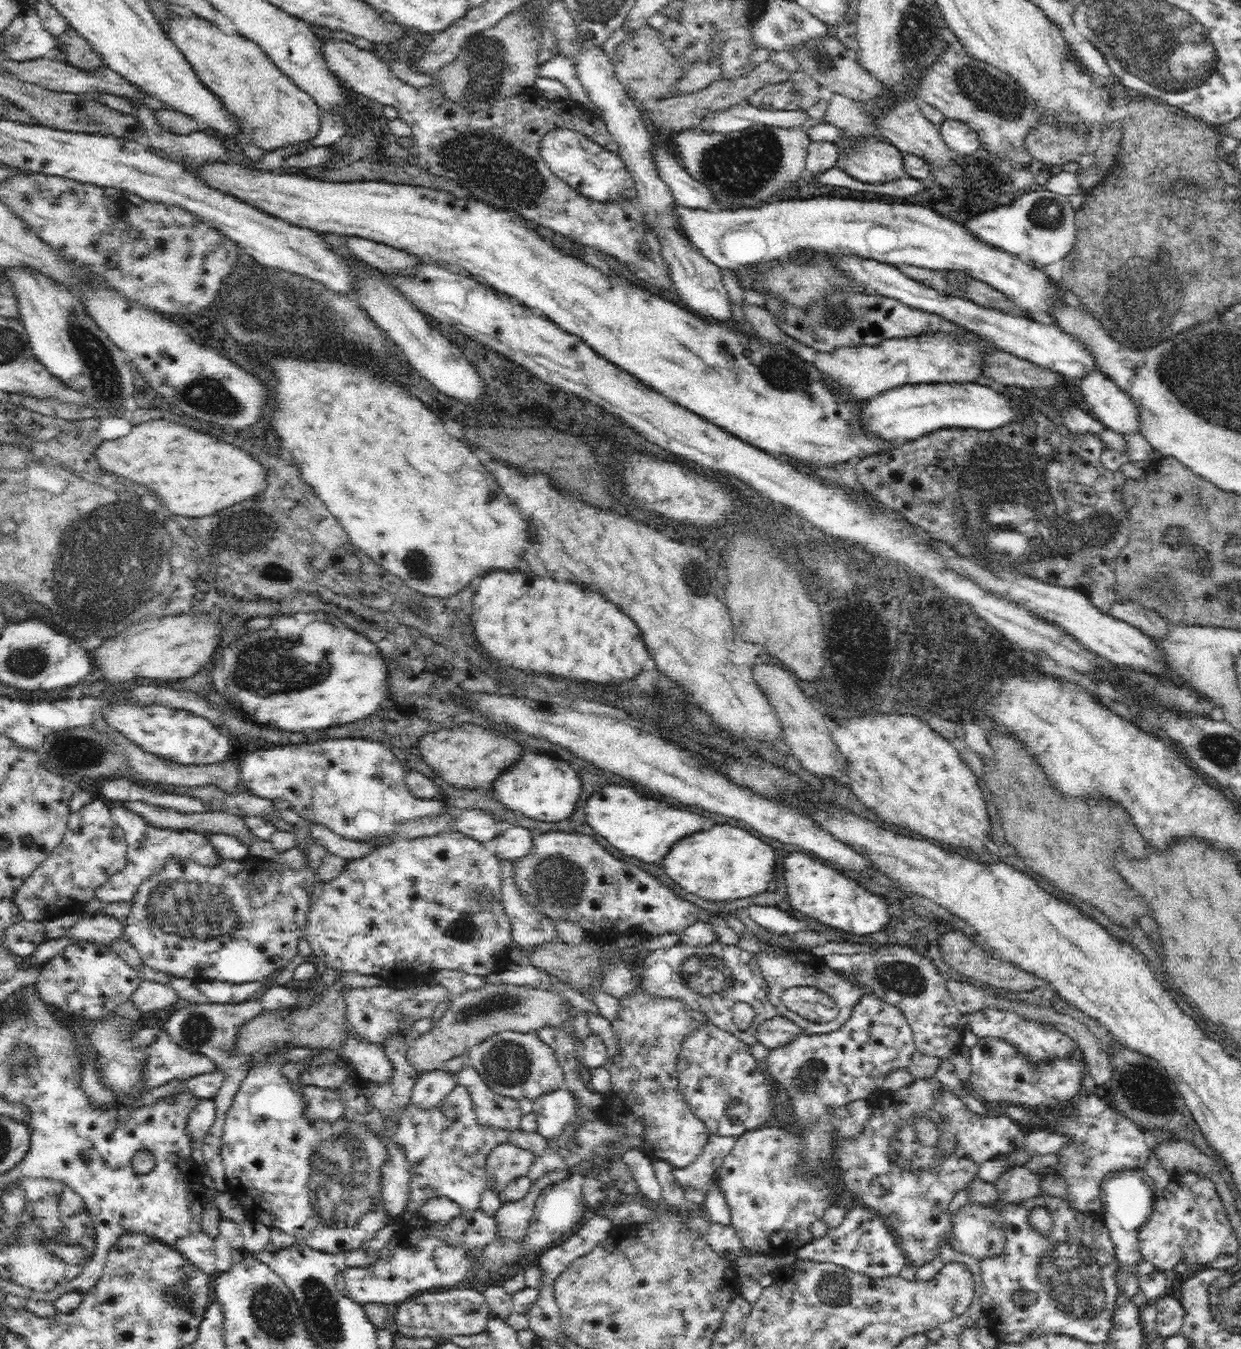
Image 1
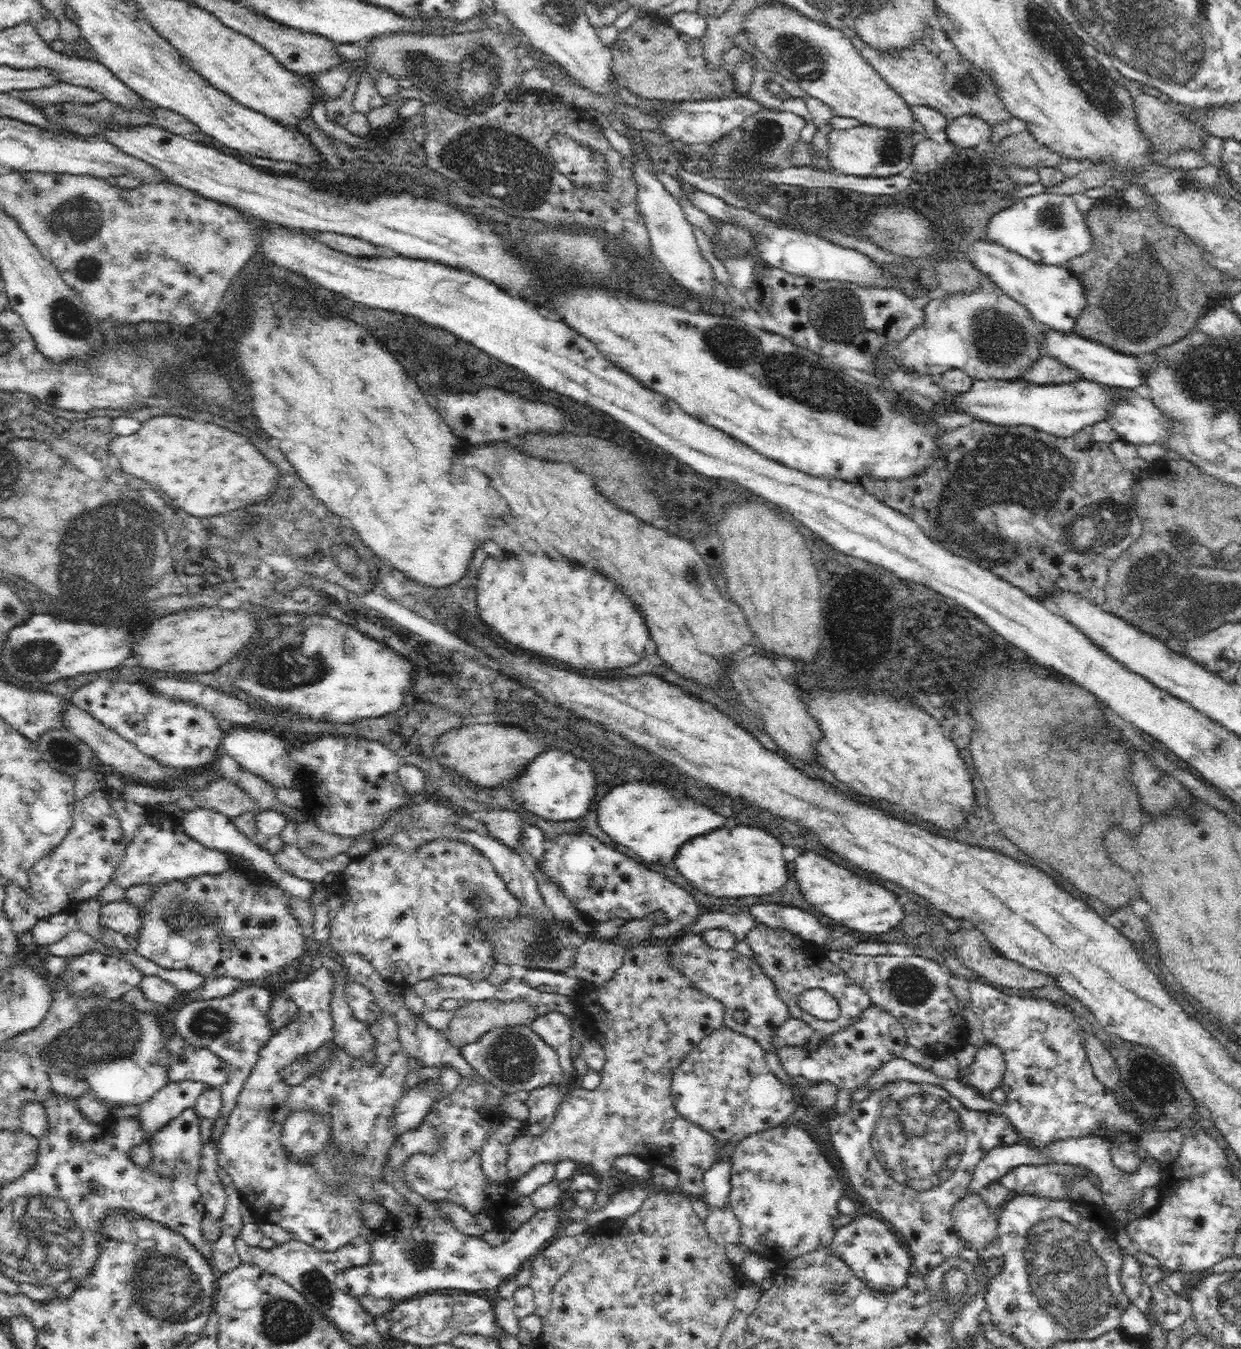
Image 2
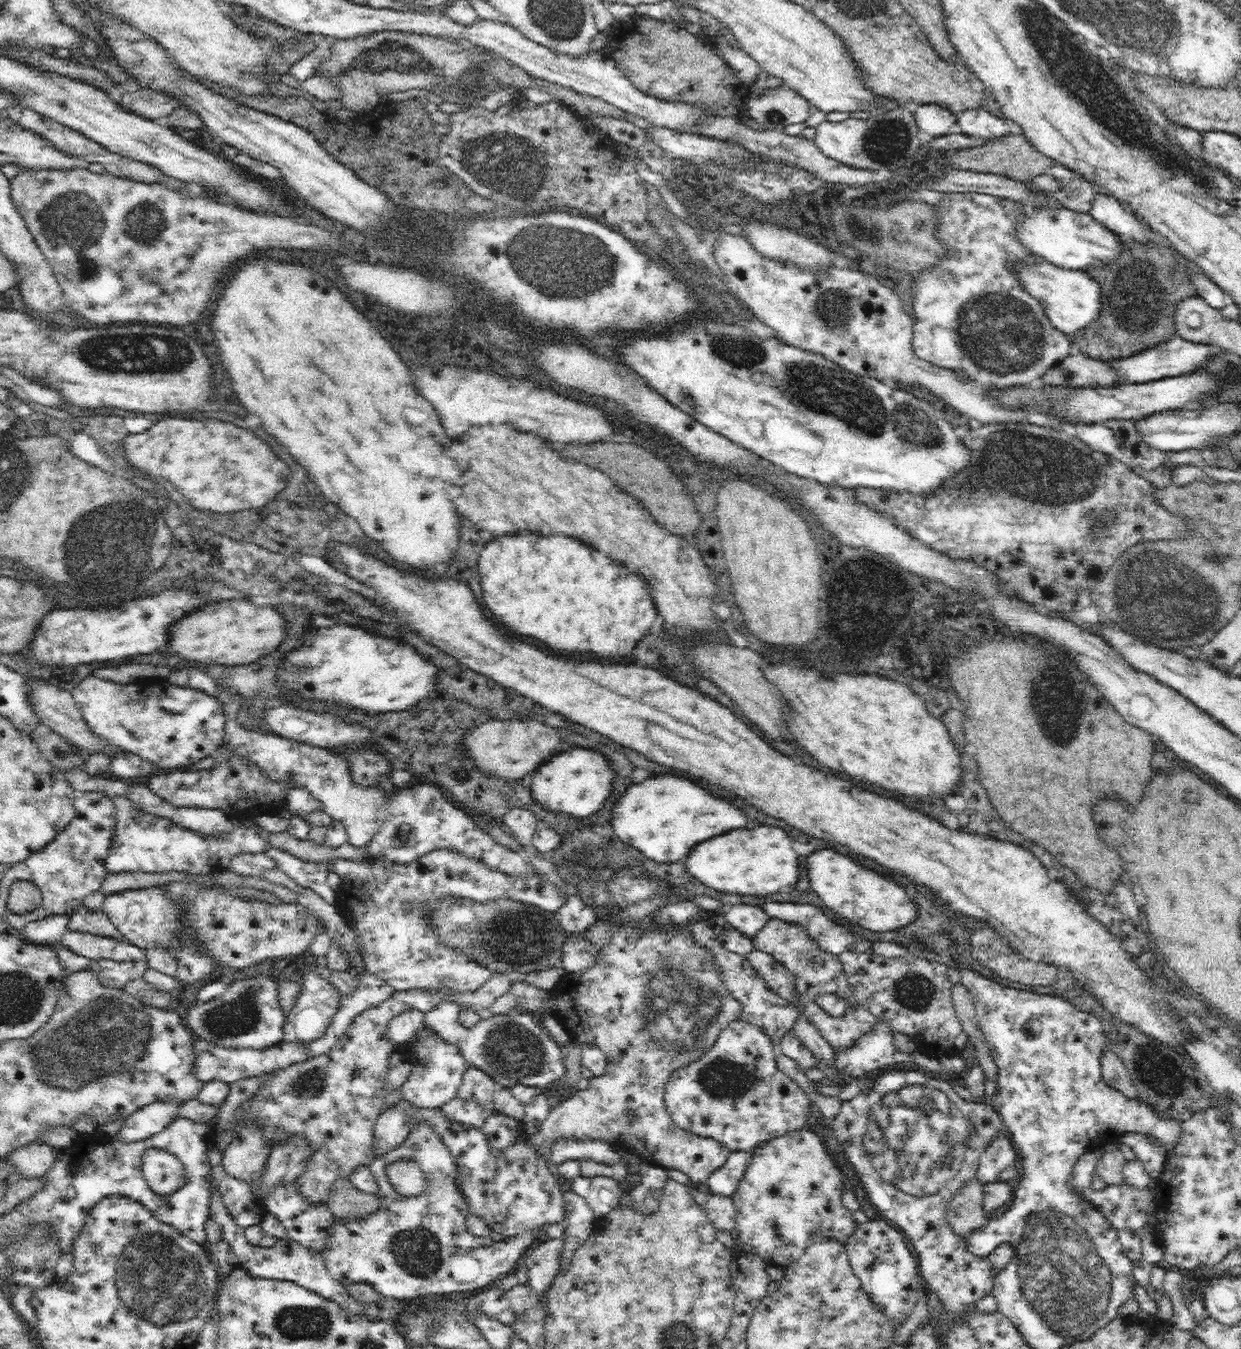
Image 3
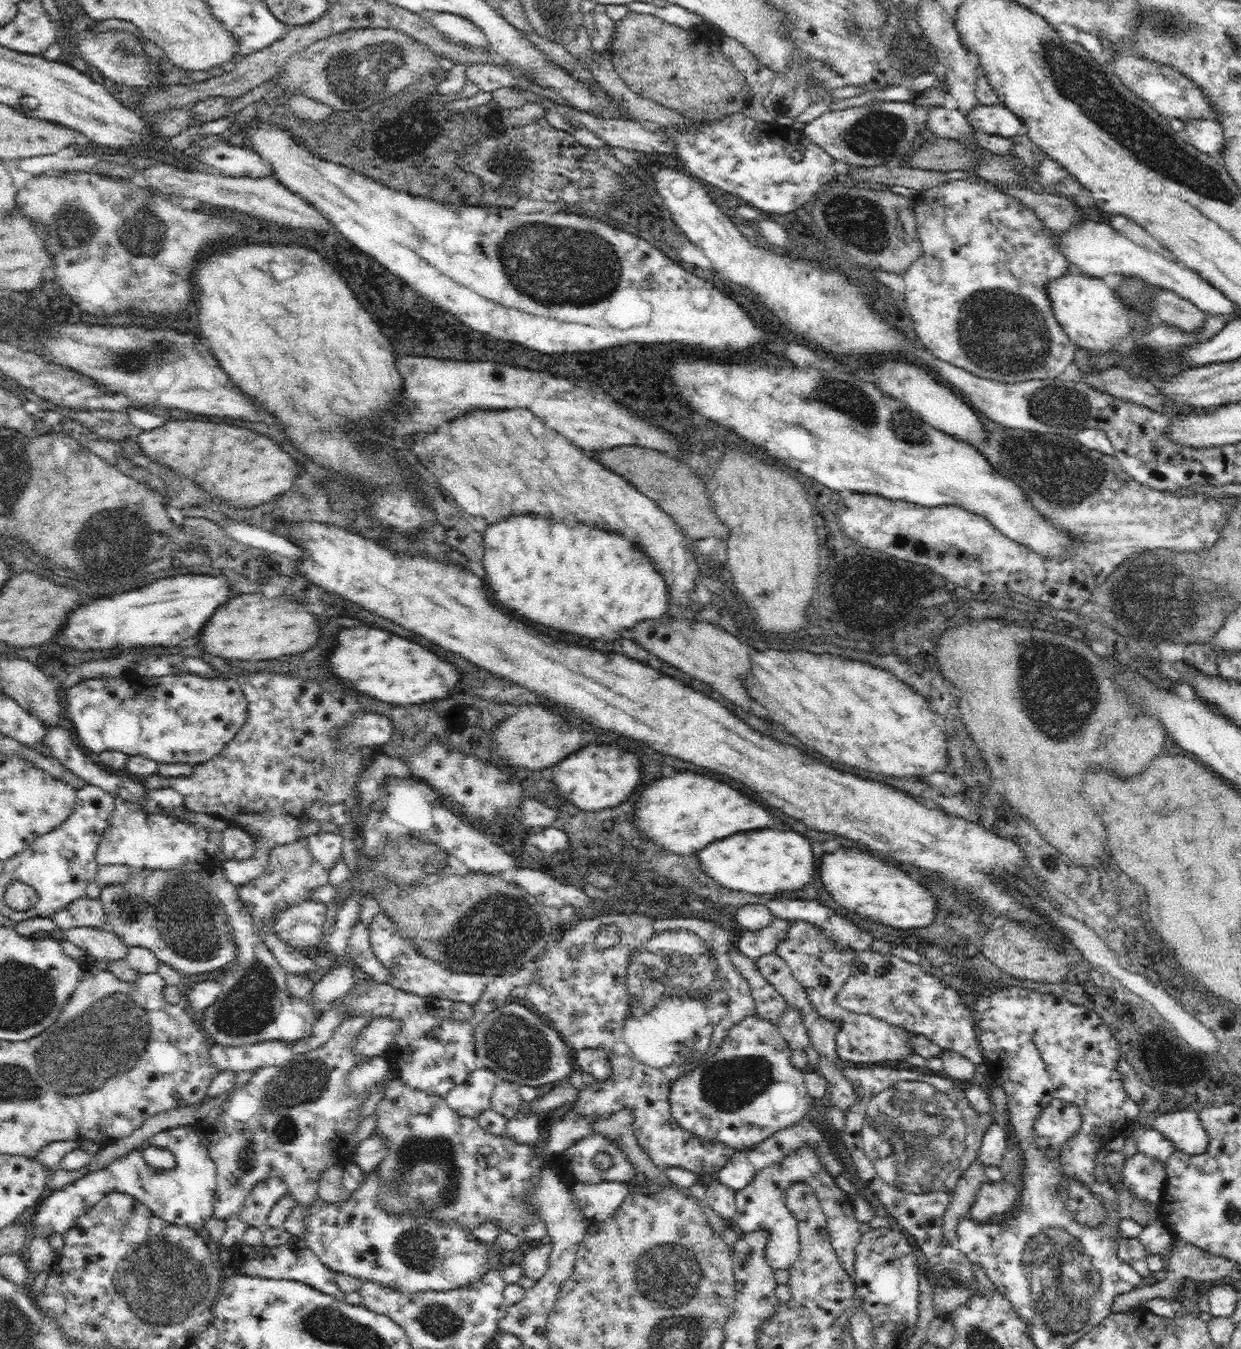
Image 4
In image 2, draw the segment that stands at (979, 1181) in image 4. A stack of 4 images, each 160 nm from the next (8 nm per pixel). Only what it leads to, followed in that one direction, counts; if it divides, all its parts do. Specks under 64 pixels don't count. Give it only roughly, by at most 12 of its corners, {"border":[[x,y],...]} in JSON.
{"border":[[979,1193],[959,1200],[953,1225],[980,1253],[997,1237],[998,1212]]}

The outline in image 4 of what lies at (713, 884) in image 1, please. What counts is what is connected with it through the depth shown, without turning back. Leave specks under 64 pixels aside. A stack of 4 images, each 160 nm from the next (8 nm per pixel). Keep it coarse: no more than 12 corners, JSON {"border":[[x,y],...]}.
{"border":[[772,828],[732,834],[698,852],[728,890],[800,890],[810,842]]}

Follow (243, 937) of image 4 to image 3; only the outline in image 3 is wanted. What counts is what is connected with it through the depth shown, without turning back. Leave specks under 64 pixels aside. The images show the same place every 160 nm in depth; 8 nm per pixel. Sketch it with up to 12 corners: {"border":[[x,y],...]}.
{"border":[[268,978],[240,980],[182,1022],[222,1049],[279,1044],[284,1015]]}

